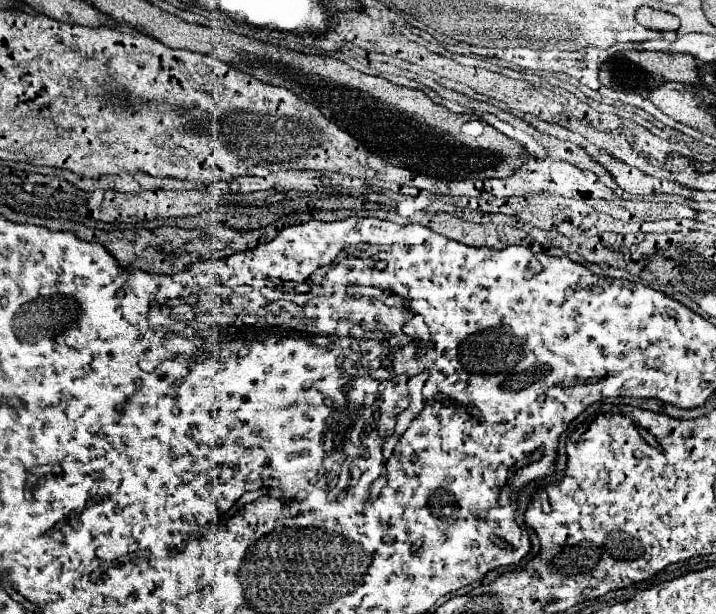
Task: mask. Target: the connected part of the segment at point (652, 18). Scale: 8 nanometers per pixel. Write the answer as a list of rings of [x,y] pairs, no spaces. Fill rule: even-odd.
[[[641,7],[635,13],[635,19],[653,31],[677,31],[679,29],[679,19],[671,13],[663,13],[663,11],[655,11],[649,7]]]

